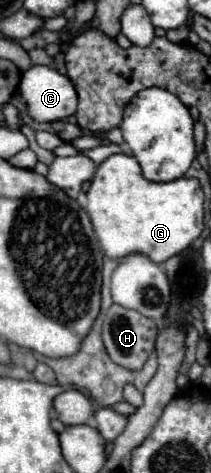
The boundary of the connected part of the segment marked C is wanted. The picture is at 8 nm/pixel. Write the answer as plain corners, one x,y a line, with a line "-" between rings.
32,66
26,70
20,90
36,122
54,122
76,114
78,96
72,82
50,66

